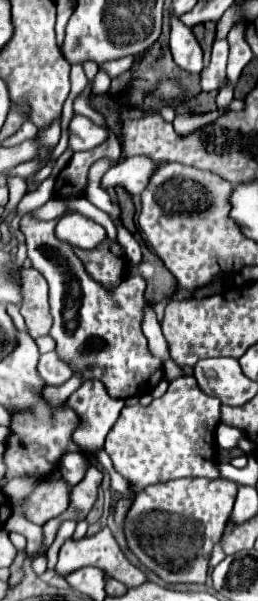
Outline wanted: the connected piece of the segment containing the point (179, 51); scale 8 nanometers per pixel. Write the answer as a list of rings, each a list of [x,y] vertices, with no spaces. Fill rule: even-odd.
[[[171,16],[171,54],[181,70],[191,74],[199,74],[203,70],[203,52],[193,30],[177,24],[175,16]]]

